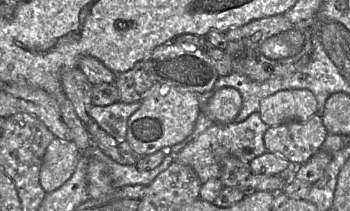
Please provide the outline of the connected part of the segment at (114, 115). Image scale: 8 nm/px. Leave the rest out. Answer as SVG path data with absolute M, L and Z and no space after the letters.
M117 101L108 106L91 105L88 113L107 134L121 143L126 141L128 119L140 106L141 101L129 104Z

